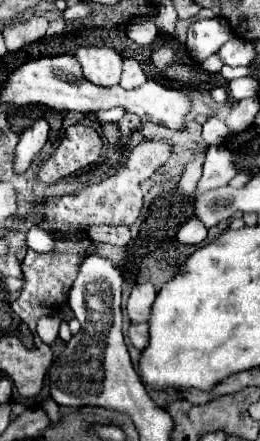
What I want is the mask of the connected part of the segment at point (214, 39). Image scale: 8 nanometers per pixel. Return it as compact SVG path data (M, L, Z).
M221 18L195 20L189 24L187 50L195 60L203 62L231 38L233 38L233 32L231 32L227 20L221 20Z

